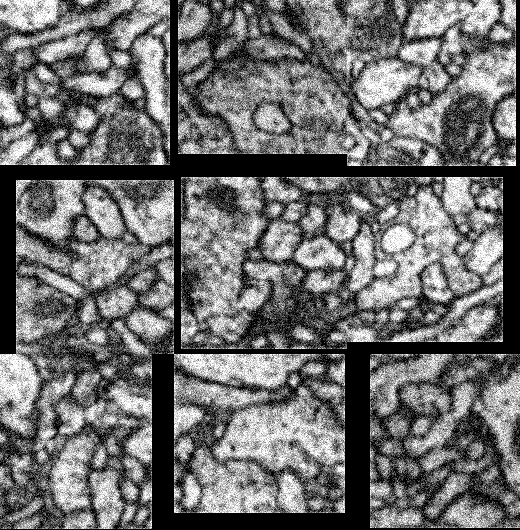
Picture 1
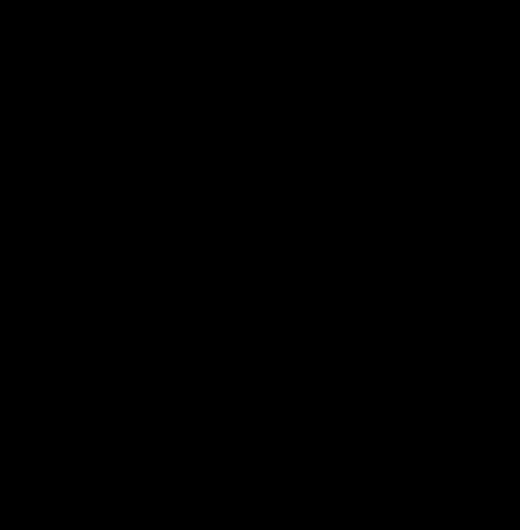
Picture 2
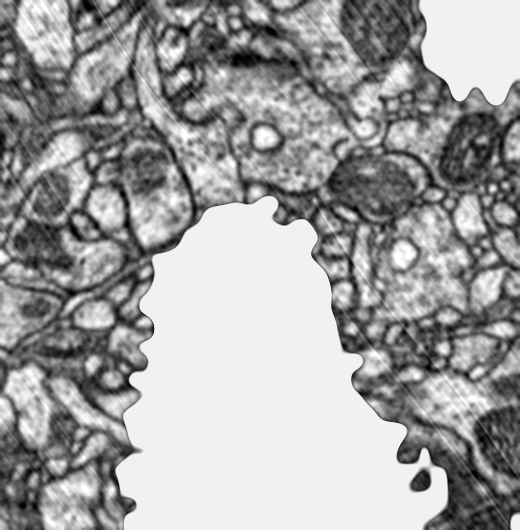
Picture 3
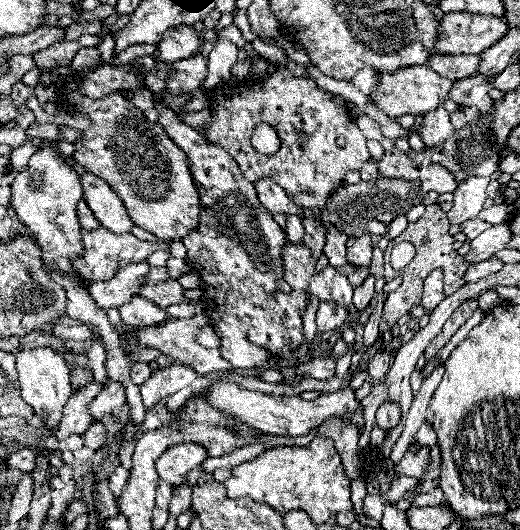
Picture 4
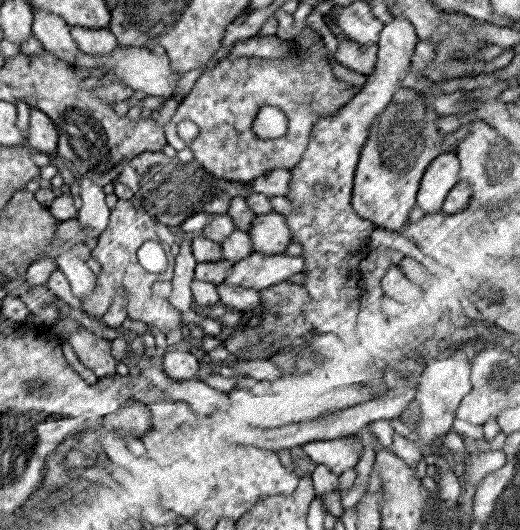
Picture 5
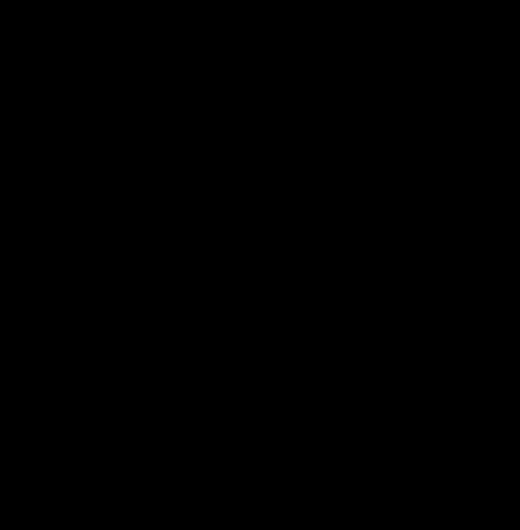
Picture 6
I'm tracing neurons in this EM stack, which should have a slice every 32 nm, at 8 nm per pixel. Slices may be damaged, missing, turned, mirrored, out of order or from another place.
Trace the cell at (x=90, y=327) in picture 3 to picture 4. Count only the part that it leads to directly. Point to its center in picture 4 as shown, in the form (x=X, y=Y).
(x=112, y=294)

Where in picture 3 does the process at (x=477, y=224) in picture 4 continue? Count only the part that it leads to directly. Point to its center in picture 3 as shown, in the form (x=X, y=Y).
(x=516, y=256)

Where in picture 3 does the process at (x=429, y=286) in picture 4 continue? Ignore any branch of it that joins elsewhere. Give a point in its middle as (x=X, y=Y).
(x=448, y=318)

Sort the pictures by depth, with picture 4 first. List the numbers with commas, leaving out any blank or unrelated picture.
4, 1, 5, 3

